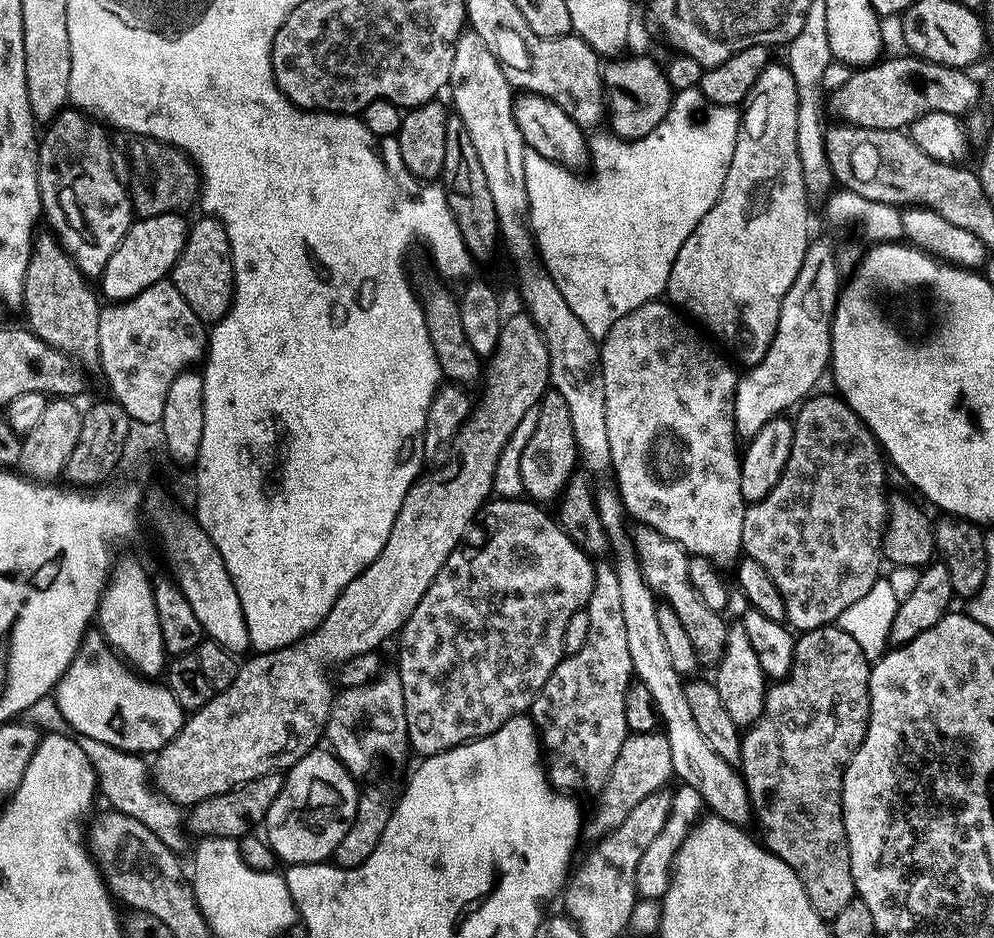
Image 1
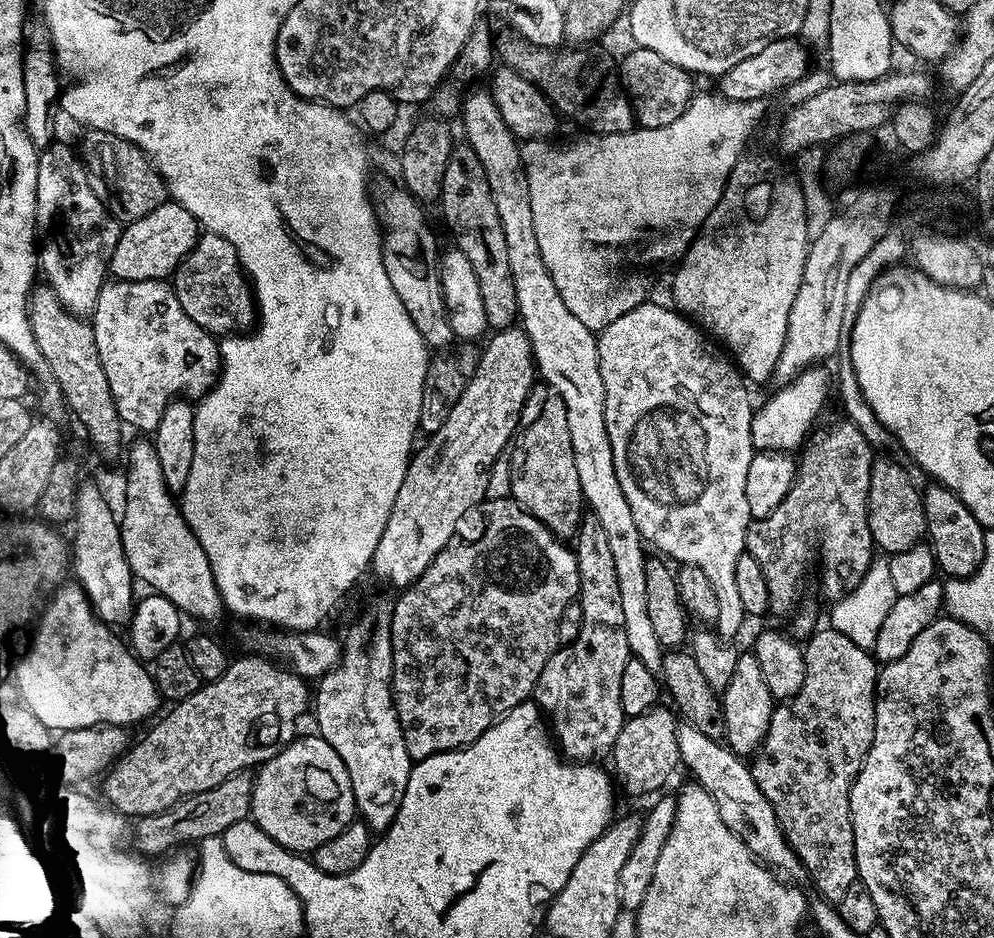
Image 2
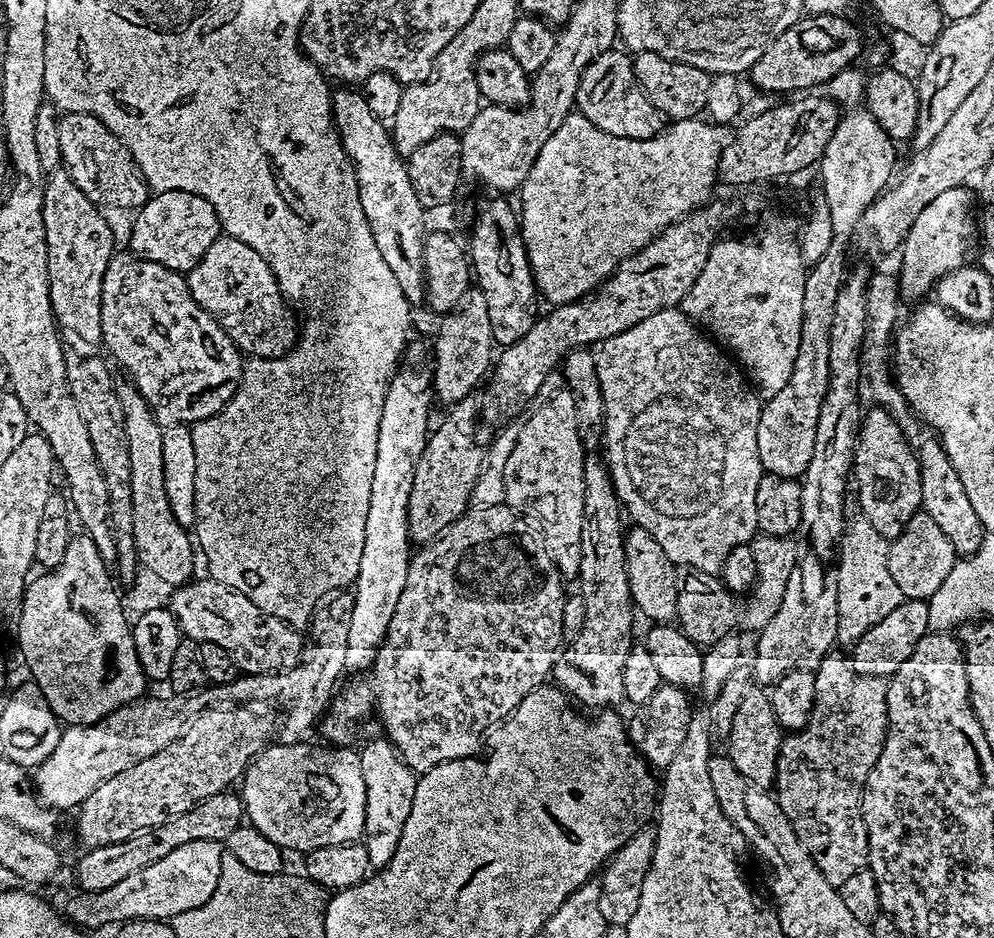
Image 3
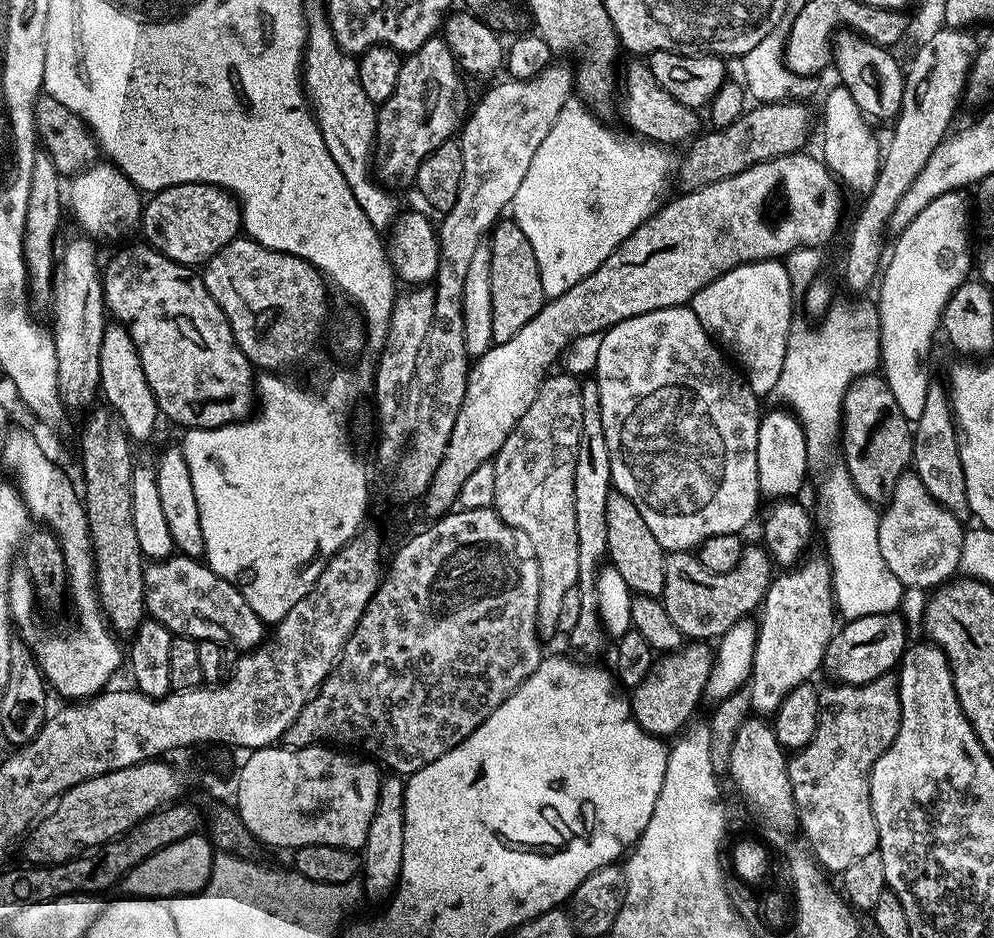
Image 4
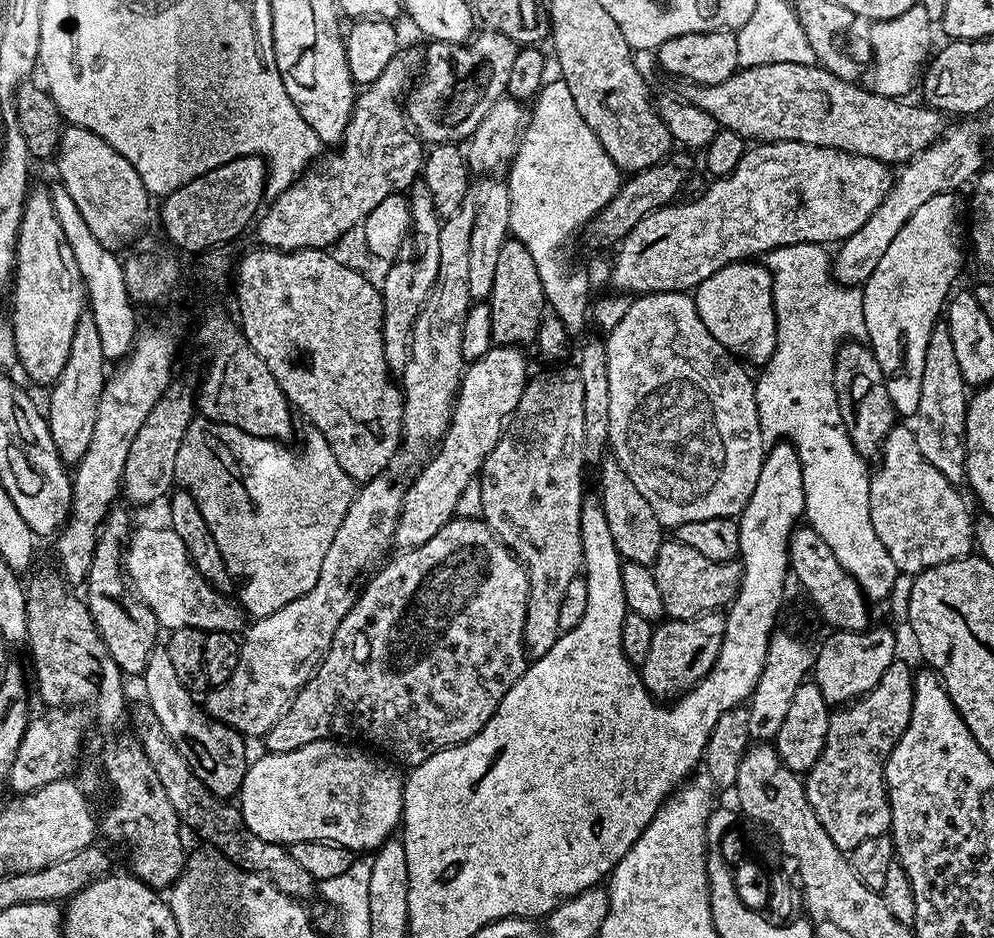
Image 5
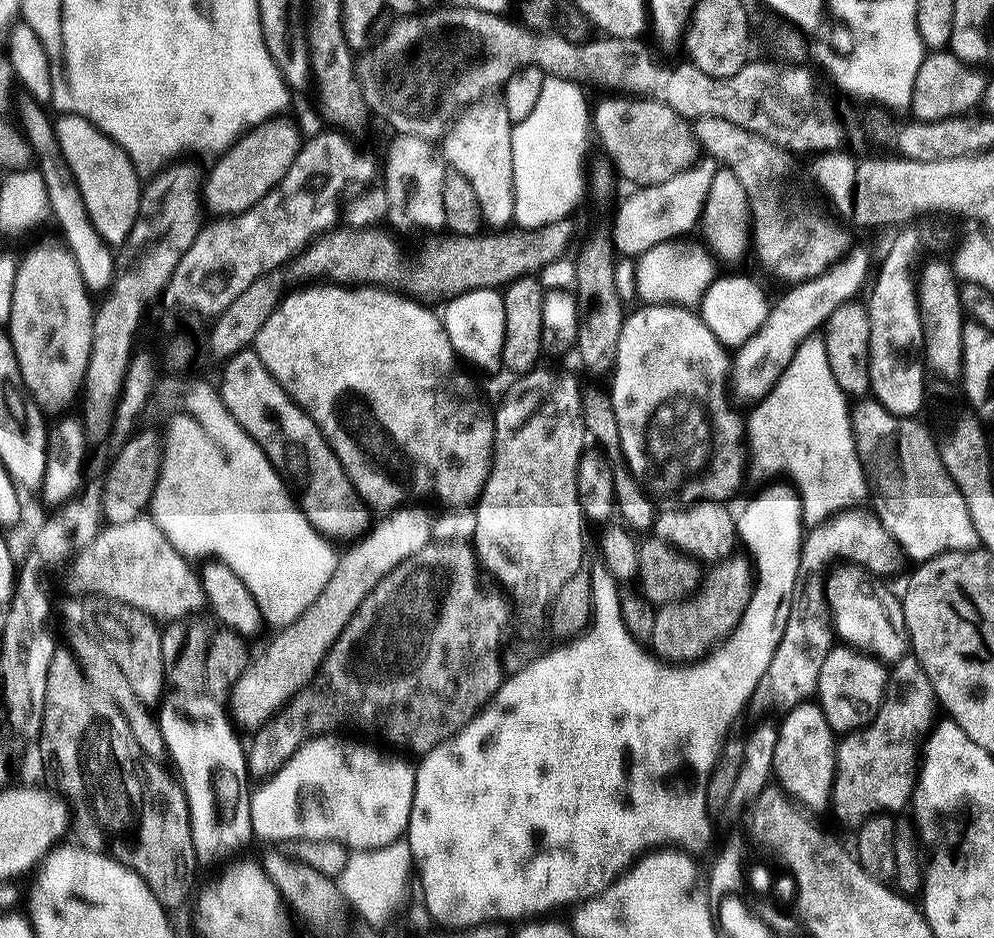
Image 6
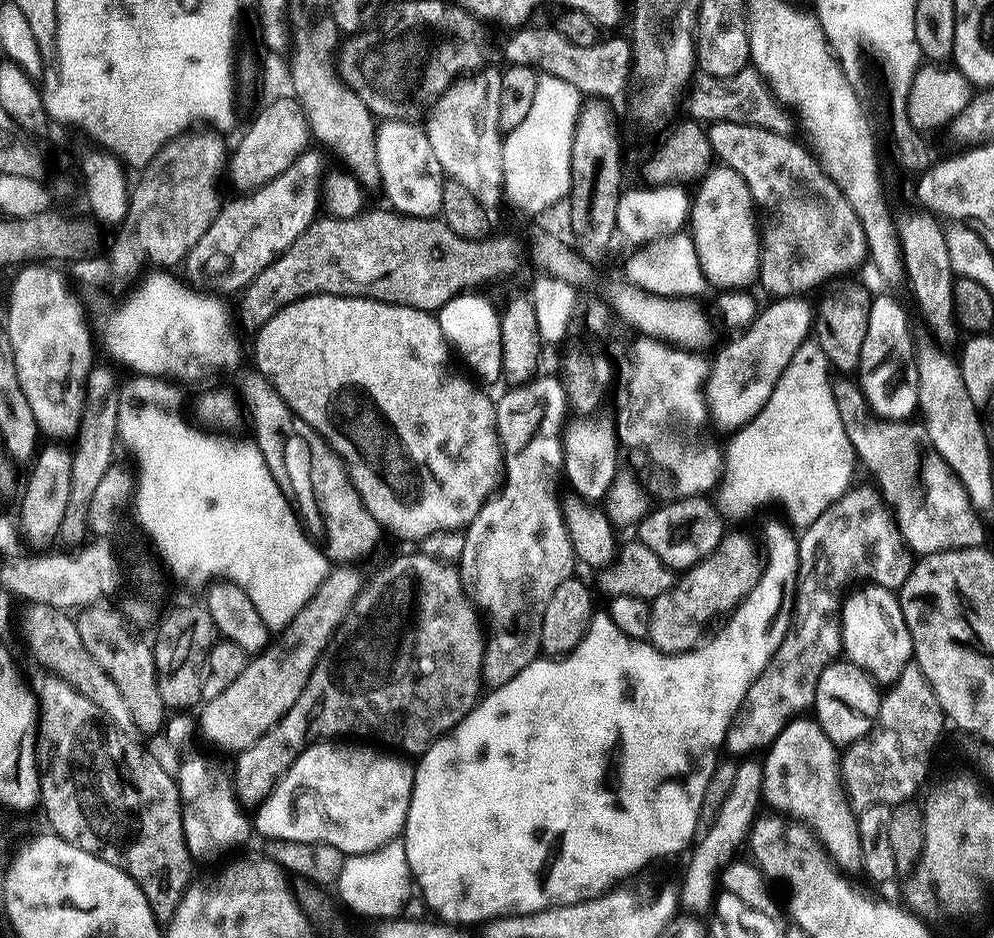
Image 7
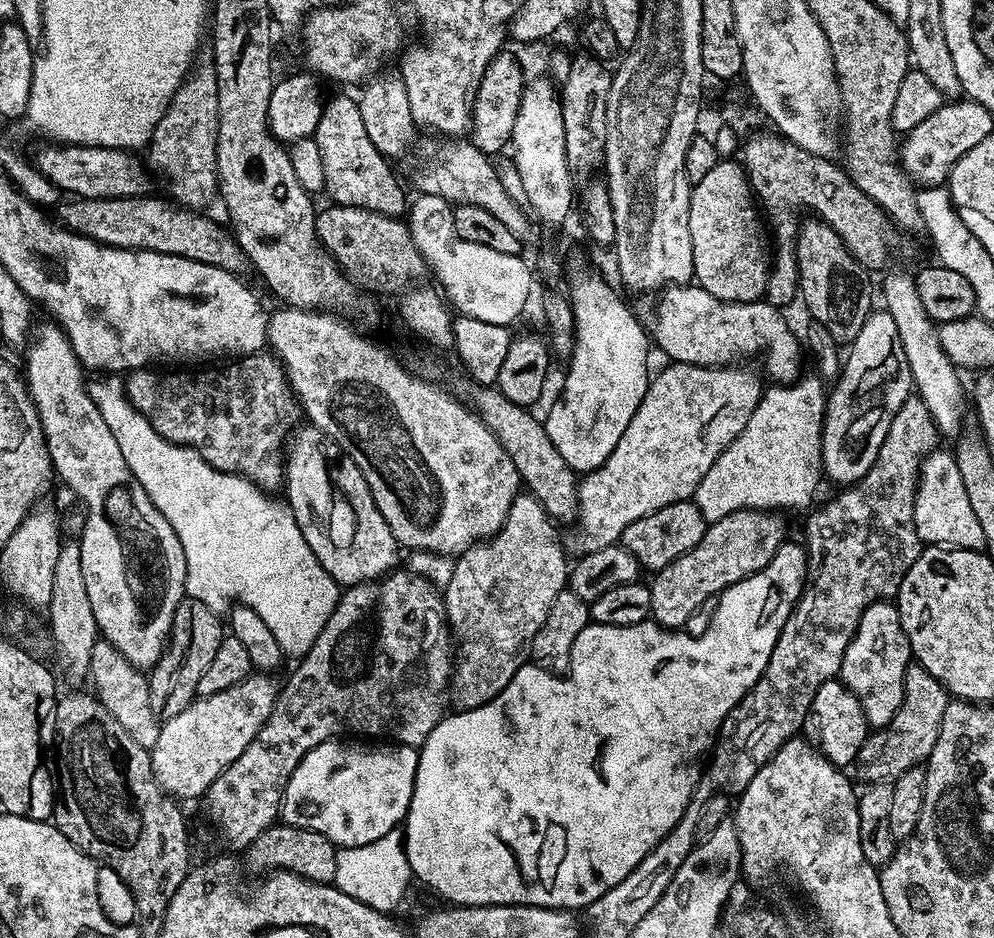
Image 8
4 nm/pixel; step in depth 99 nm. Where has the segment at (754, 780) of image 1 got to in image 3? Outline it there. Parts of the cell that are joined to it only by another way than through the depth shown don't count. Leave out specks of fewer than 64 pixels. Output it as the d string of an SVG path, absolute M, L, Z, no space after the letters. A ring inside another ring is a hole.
M839 650L826 653L814 670L814 706L808 721L799 732L789 732L781 739L774 765L774 795L782 814L786 814L790 826L794 826L798 842L806 846L806 854L814 858L814 866L822 870L826 882L837 886L846 882L850 874L858 874L868 862L868 835L860 803L864 797L864 784L888 737L887 693L885 677L862 676L852 669L851 659L845 653L844 656Z

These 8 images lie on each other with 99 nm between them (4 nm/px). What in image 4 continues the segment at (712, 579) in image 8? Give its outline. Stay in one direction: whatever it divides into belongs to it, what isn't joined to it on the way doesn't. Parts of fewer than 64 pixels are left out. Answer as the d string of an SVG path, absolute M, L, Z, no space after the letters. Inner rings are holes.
M688 642L674 652L665 652L653 663L650 674L646 674L644 681L631 693L630 703L632 716L641 724L644 731L652 736L672 738L677 735L695 717L696 707L700 699L705 699L708 690L708 679L712 676L712 662L714 648L708 642Z

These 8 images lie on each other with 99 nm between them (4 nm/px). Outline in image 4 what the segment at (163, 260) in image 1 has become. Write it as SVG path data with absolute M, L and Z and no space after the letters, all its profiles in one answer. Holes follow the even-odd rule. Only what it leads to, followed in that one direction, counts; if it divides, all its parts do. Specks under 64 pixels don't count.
M179 184L155 193L143 205L143 239L179 264L203 266L242 232L240 206L231 192L215 184Z

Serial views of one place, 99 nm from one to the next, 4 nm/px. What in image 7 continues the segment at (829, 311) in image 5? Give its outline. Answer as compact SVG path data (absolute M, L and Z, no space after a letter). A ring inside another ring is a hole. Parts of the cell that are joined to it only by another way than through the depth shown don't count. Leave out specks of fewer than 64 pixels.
M804 343L778 378L766 406L731 437L714 495L721 517L748 516L763 504L776 503L784 507L787 519L803 530L851 486L858 457L838 414L828 372L830 365L819 343Z

